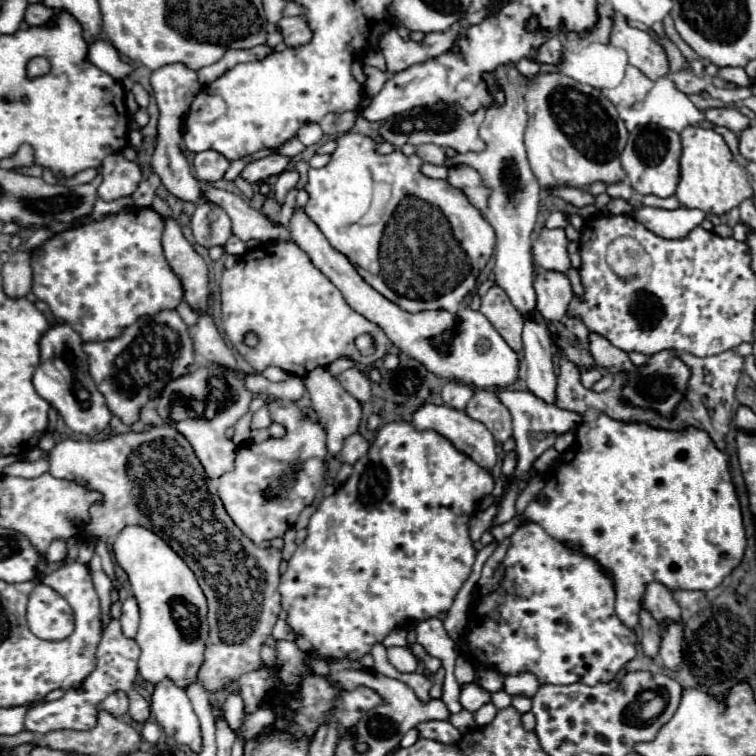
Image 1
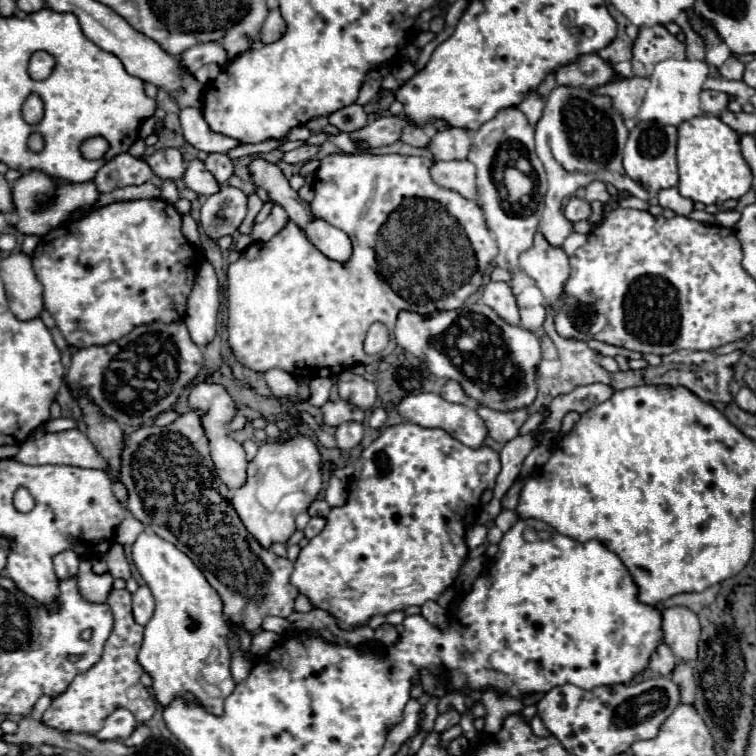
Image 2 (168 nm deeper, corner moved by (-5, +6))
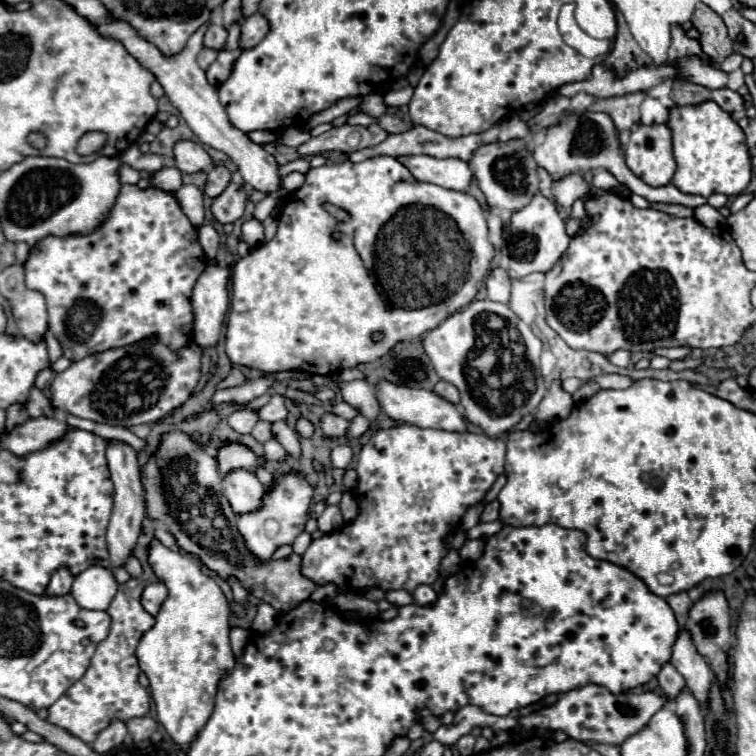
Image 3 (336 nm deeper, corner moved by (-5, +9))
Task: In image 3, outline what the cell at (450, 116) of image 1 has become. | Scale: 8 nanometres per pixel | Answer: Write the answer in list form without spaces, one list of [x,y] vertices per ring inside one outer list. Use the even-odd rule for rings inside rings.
[[[373,123],[369,127],[343,125],[337,129],[329,129],[327,133],[319,135],[319,137],[311,137],[297,151],[301,157],[313,157],[313,155],[331,151],[331,149],[351,153],[351,151],[359,151],[365,147],[375,147],[385,139],[387,139],[387,133],[377,123]]]

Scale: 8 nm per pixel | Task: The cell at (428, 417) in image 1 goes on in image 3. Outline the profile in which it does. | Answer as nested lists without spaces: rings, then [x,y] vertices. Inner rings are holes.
[[[379,381],[375,385],[375,395],[381,405],[381,409],[391,417],[393,421],[399,423],[411,423],[417,427],[433,427],[433,429],[445,429],[445,431],[465,431],[465,419],[457,411],[457,407],[443,397],[435,395],[429,389],[413,389],[405,385],[395,385],[391,381]]]

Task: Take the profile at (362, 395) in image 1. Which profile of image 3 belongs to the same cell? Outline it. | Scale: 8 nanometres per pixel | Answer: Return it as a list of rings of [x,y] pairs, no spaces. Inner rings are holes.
[[[335,379],[335,383],[339,385],[339,393],[343,397],[345,403],[349,403],[351,407],[355,407],[363,417],[367,417],[369,421],[377,419],[381,407],[377,403],[375,391],[367,381],[349,381],[349,383],[339,383]]]

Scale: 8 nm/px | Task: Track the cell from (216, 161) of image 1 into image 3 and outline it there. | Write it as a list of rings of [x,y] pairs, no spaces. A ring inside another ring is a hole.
[[[215,165],[215,167],[209,171],[205,195],[211,197],[211,199],[219,197],[219,193],[223,193],[223,189],[229,185],[229,181],[231,181],[231,173],[229,173],[223,165]]]

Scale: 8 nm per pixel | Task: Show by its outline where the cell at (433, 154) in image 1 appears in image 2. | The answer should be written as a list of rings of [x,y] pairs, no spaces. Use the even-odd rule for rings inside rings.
[[[407,126],[403,130],[401,140],[407,142],[407,144],[411,144],[411,146],[415,146],[415,148],[425,148],[425,150],[429,148],[429,142],[431,142],[429,134],[423,128],[417,128],[417,126]]]

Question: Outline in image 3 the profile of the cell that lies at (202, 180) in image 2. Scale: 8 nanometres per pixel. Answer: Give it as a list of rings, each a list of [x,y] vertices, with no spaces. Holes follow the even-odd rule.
[[[177,141],[173,153],[175,153],[175,167],[183,173],[195,173],[213,163],[207,151],[195,141]]]

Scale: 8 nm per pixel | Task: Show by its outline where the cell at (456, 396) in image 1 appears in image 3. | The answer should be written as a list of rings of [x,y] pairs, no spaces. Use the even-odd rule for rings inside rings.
[[[439,381],[439,383],[433,387],[433,393],[439,395],[439,397],[443,397],[443,399],[447,399],[447,401],[453,403],[453,405],[459,403],[459,391],[457,391],[457,387],[451,385],[451,383],[447,383],[447,381]]]

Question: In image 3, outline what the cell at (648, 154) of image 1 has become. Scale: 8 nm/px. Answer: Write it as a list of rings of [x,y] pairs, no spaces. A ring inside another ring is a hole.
[[[639,123],[625,147],[625,163],[647,185],[669,185],[677,169],[669,127]]]

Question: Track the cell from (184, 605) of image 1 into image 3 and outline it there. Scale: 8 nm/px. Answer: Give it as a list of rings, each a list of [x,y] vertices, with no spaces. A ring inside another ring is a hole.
[[[153,541],[149,563],[155,575],[167,585],[169,597],[161,605],[153,629],[141,637],[137,659],[141,671],[149,677],[159,723],[187,751],[211,717],[217,683],[235,665],[229,645],[229,603],[219,585],[203,575],[201,567],[183,551],[171,551],[159,541]]]

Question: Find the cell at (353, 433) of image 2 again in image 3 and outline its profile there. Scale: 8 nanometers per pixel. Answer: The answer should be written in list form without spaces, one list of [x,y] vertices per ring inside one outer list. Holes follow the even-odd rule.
[[[323,413],[319,419],[319,425],[321,425],[323,433],[329,437],[343,437],[349,427],[349,421],[343,417],[337,417],[333,413]]]

